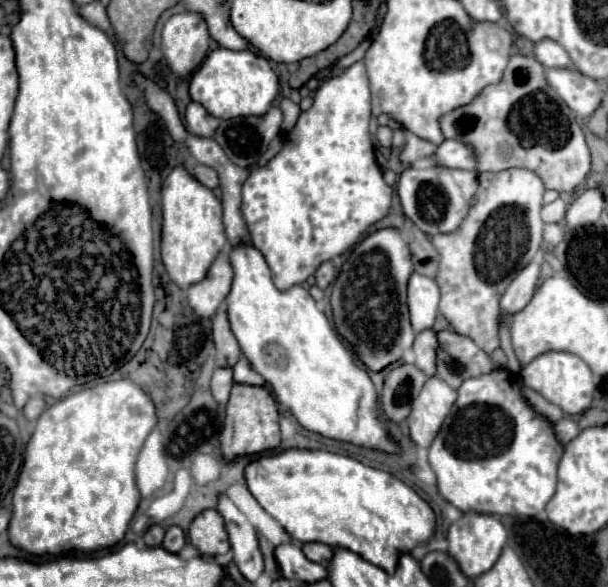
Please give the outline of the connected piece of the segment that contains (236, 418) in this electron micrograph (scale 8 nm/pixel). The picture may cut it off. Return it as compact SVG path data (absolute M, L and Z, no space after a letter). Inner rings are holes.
M233 384L227 402L227 418L221 432L223 458L231 460L241 454L257 454L277 446L279 446L279 410L275 398L269 394L265 386Z

